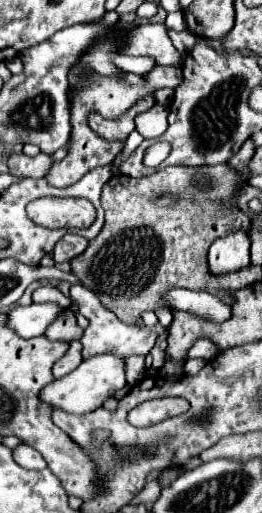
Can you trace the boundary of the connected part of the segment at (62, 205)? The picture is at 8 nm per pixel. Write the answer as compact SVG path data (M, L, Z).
M46 197L30 202L26 211L34 223L58 229L58 227L88 227L96 211L86 199Z

